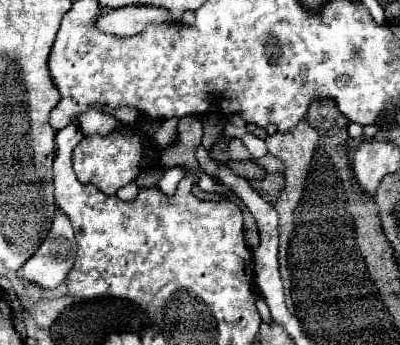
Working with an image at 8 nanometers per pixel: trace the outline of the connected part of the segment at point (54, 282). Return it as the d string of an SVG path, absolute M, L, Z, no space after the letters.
M56 211L52 231L48 239L40 245L36 255L32 255L22 267L22 279L30 285L42 289L56 289L66 281L76 261L76 241L70 221Z

